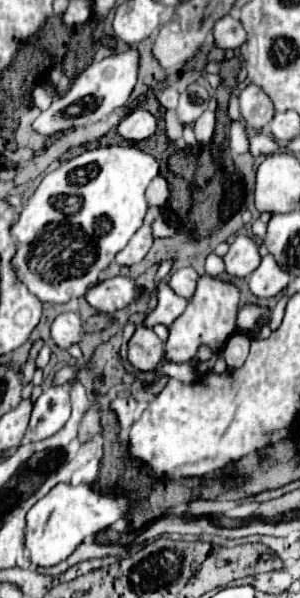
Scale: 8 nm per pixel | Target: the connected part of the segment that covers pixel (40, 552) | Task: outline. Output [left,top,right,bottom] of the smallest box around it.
[26,484,128,566]

